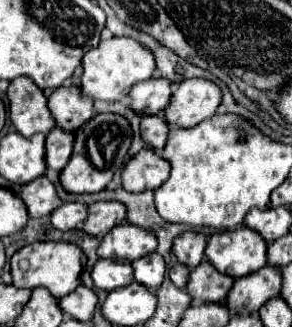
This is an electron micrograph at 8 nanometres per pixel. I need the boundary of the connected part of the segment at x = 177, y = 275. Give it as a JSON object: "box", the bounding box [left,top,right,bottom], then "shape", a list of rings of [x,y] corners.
{"box":[169,264,189,288],"shape":[[[177,264],[177,266],[173,266],[173,268],[169,270],[169,278],[171,278],[171,282],[173,282],[175,286],[185,288],[185,286],[187,286],[187,278],[189,278],[189,268],[183,266],[183,264]]]}

